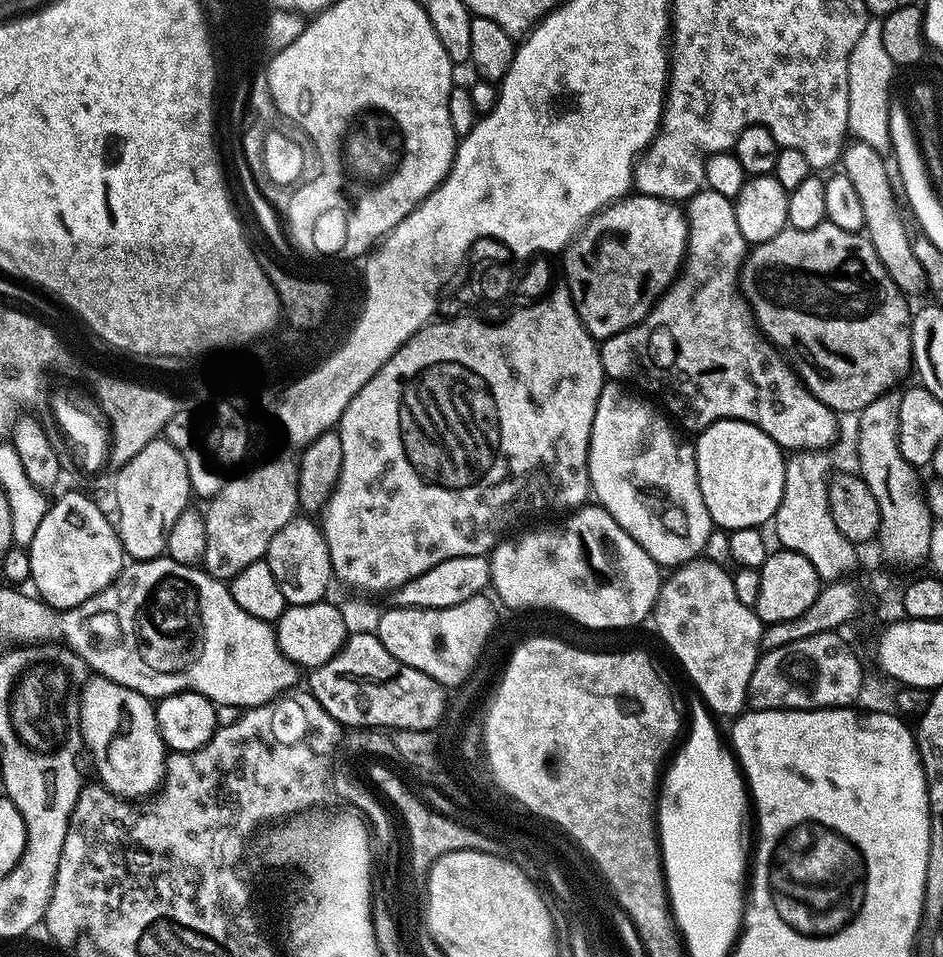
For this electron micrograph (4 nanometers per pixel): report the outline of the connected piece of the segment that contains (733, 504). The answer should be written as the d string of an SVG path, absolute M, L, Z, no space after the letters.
M719 420L694 440L698 486L713 525L725 530L760 528L771 521L782 502L785 453L758 426L745 420Z

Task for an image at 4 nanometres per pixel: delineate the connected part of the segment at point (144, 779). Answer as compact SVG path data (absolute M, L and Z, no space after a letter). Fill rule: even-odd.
M91 675L80 692L79 722L83 745L90 750L98 772L97 779L105 788L116 796L131 800L155 793L164 779L168 749L158 730L155 705L149 697L105 676Z

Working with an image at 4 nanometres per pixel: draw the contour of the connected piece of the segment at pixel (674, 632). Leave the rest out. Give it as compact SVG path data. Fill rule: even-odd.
M697 558L689 564L680 565L669 576L672 577L669 580L667 577L661 583L656 599L656 632L664 639L665 646L676 655L677 662L684 667L684 672L692 679L693 686L700 691L699 699L708 711L717 717L735 718L745 711L748 703L748 683L754 674L756 661L762 655L760 639L764 633L764 625L756 617L756 609L746 606L738 599L738 593L734 591L732 572L725 565L715 564L707 558Z

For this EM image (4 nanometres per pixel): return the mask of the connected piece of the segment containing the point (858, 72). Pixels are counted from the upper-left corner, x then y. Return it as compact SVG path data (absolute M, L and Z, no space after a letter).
M869 19L866 30L862 30L862 38L854 42L854 50L850 50L848 63L848 93L850 94L850 114L848 115L848 131L853 141L874 146L874 150L885 154L892 151L890 138L890 110L894 103L892 97L892 71L894 65L890 54L886 54L886 45L882 43L882 23L879 19Z

